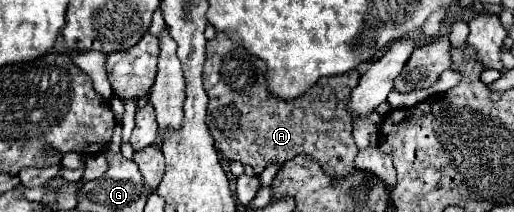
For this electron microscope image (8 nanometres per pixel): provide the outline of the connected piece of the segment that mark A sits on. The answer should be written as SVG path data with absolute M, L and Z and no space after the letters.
M224 33L208 41L204 63L204 89L210 99L206 123L214 137L216 151L228 161L250 165L256 175L268 165L282 165L296 155L312 157L332 179L350 175L358 149L352 139L352 119L346 111L346 103L360 75L352 71L324 77L302 97L280 101L268 93L264 69L266 65L258 57L232 43Z

